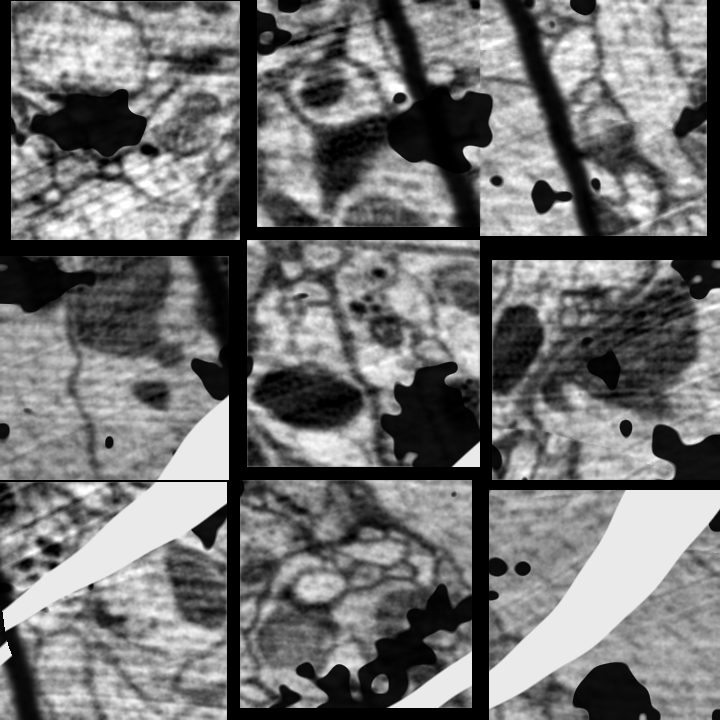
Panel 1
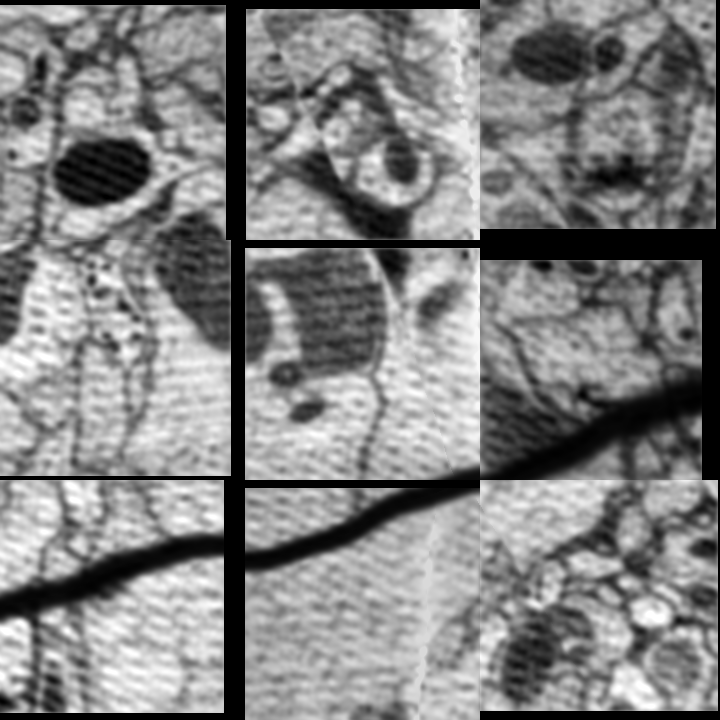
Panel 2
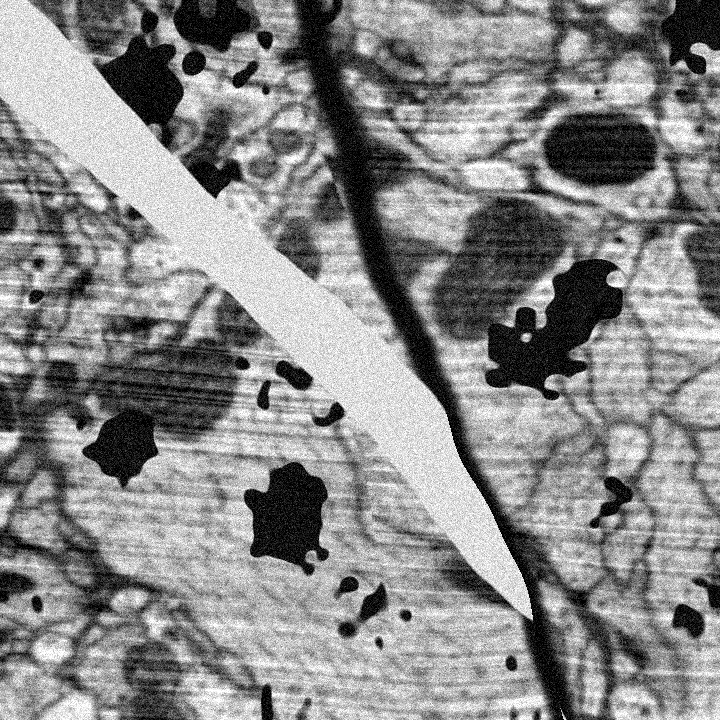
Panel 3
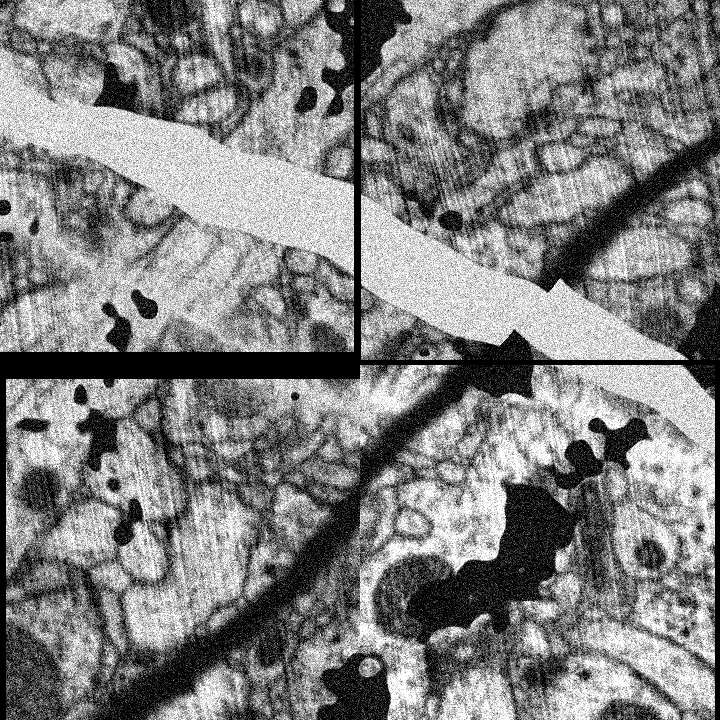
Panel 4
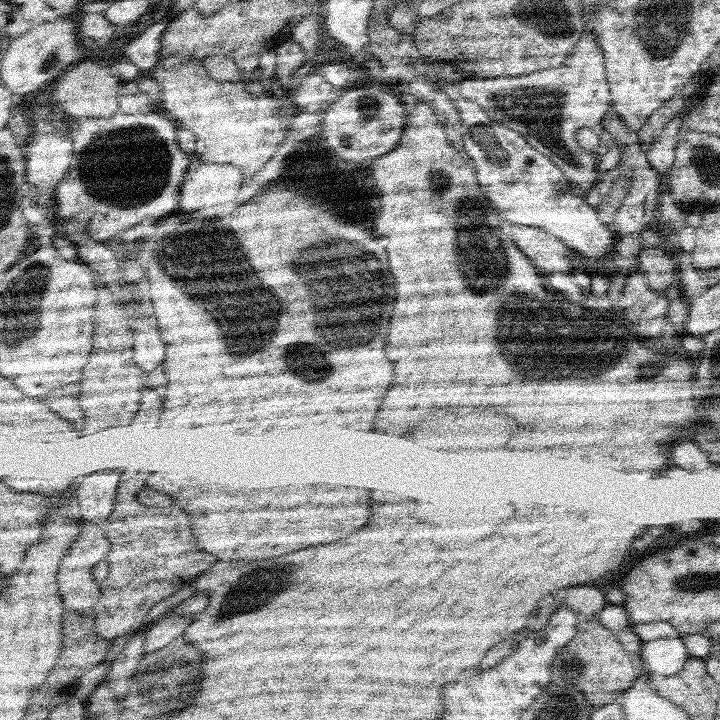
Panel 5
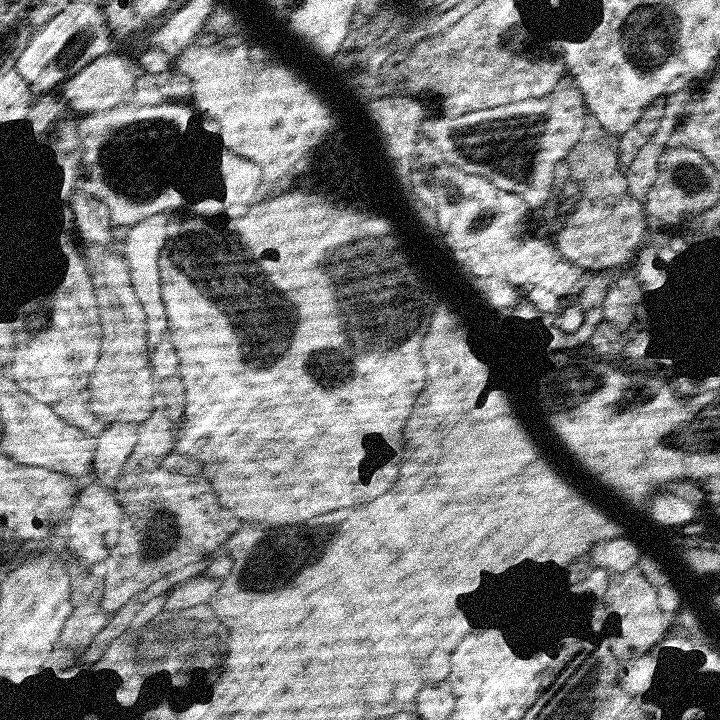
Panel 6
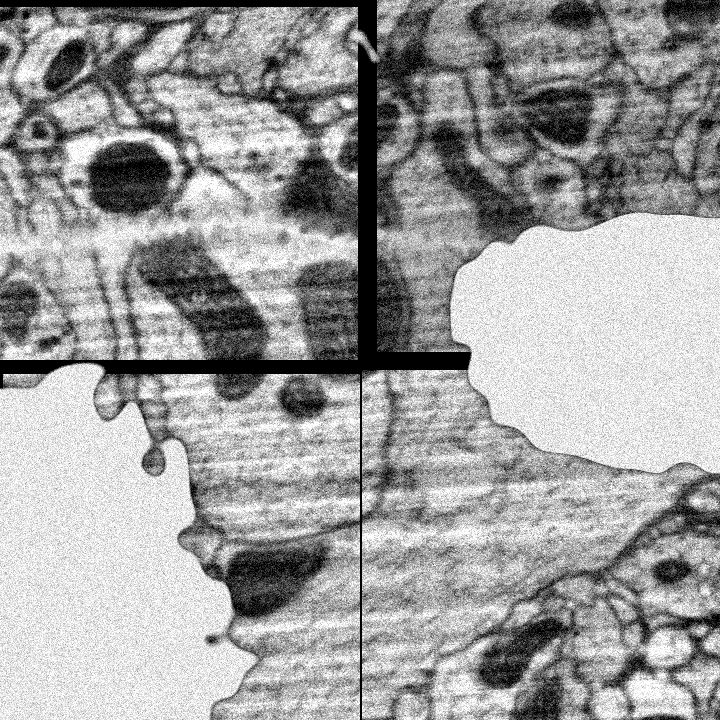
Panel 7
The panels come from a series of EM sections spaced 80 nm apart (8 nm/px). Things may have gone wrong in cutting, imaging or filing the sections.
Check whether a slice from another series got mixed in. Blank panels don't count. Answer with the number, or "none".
4

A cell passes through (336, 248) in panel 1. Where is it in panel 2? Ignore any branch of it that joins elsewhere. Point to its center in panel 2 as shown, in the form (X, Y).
(87, 34)

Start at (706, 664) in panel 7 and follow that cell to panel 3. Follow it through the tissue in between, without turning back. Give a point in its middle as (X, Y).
(25, 690)

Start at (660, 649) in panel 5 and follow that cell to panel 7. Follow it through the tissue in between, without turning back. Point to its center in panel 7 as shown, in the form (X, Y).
(670, 647)

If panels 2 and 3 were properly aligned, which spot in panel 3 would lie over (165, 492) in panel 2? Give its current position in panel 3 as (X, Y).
(529, 471)

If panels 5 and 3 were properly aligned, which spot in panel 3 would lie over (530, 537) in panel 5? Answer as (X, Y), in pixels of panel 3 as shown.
(188, 539)

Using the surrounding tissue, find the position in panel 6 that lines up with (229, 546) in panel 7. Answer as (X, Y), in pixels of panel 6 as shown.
(255, 520)

